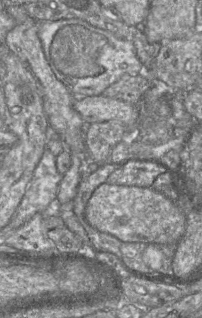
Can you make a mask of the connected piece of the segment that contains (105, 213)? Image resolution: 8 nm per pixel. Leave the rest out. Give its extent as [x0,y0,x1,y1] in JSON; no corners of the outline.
[84,185,186,244]

